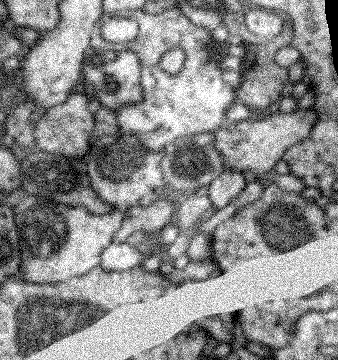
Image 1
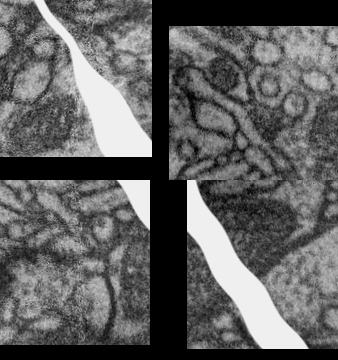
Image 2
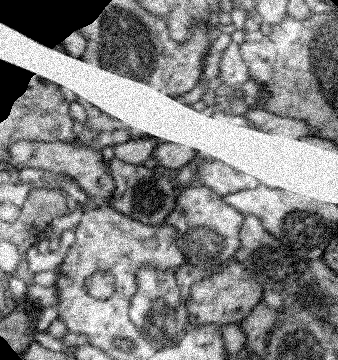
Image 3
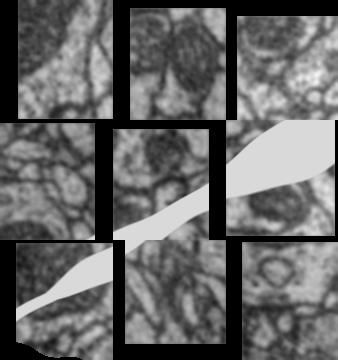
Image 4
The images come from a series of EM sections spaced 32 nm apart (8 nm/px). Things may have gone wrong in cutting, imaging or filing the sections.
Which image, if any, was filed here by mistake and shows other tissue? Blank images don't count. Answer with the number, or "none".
2

